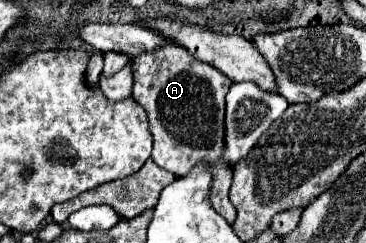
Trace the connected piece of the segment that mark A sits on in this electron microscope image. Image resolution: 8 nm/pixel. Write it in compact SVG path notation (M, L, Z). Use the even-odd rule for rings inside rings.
M166 45L136 55L132 59L132 77L132 97L146 109L150 131L154 135L152 161L176 177L184 177L194 165L206 163L212 173L210 205L232 225L236 219L236 209L228 201L230 165L222 157L226 145L224 97L232 81L218 69L190 57L178 45Z

